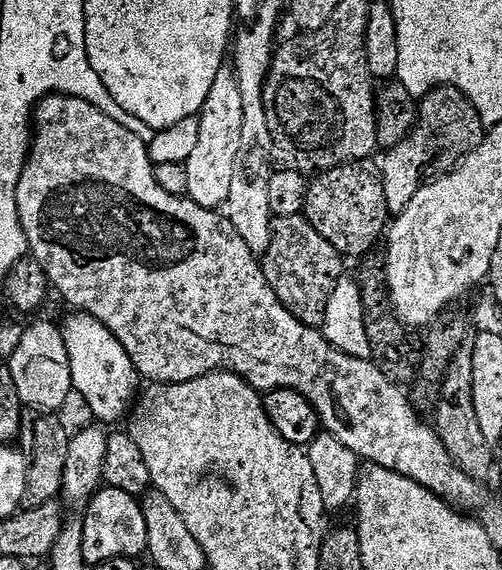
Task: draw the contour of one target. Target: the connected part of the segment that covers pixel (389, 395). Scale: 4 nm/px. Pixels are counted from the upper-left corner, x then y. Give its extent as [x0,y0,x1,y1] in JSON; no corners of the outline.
[17,95,485,511]

